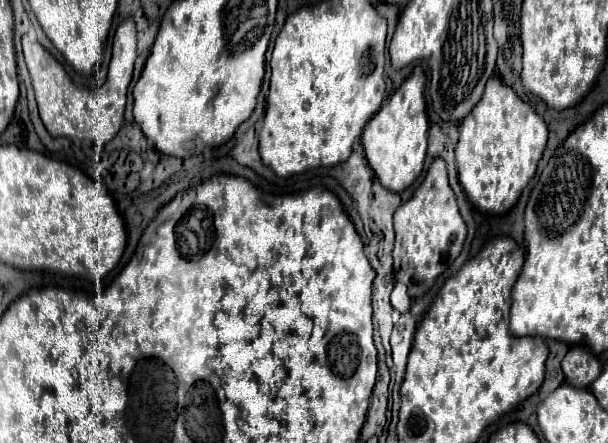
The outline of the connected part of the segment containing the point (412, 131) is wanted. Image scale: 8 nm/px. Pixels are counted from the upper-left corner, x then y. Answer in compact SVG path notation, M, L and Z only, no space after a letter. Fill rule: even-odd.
M414 69L414 73L402 83L402 87L390 95L380 111L368 121L362 133L362 147L372 167L376 179L390 191L402 193L408 189L424 169L426 145L428 145L428 117L424 101L424 73Z

